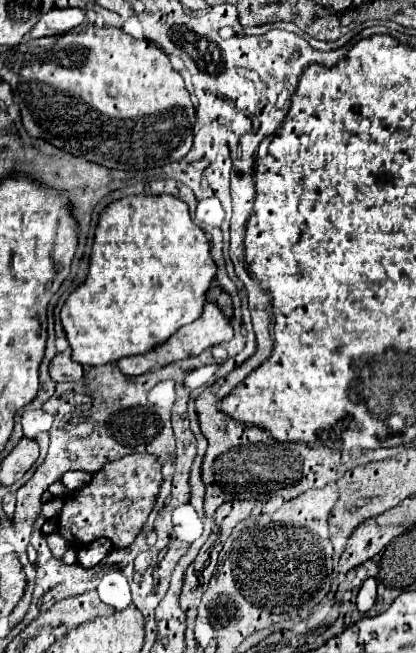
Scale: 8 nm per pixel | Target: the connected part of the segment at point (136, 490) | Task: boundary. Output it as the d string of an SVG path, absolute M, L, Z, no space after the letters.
M128 454L120 460L110 462L108 466L104 466L100 472L96 472L92 476L92 482L84 488L80 488L76 494L72 492L70 498L64 500L64 508L62 514L58 516L58 526L60 526L60 536L72 546L88 546L92 544L96 538L108 538L114 542L116 548L128 548L136 536L142 532L154 504L156 504L156 496L160 492L160 486L164 482L162 476L162 466L158 462L156 456L152 454Z

